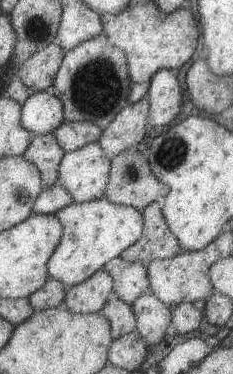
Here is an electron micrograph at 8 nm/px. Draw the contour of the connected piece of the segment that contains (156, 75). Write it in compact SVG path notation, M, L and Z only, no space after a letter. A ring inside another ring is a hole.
M161 69L153 73L146 92L149 127L165 126L179 114L181 94L181 86L177 82L175 72Z

